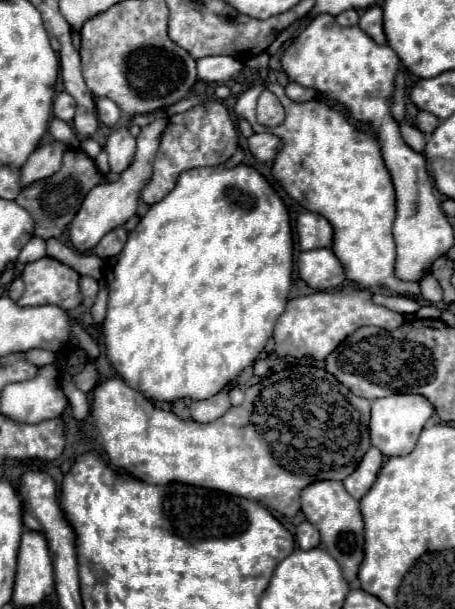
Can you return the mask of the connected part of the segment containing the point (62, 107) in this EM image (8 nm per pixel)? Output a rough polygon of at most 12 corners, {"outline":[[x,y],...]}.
{"outline":[[61,92],[53,114],[65,122],[75,116],[75,100]]}

